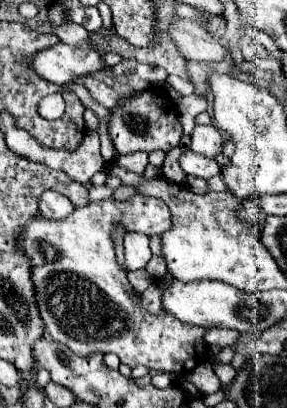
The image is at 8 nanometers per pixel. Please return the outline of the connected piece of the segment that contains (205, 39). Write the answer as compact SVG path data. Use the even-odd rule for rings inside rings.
M177 19L169 27L169 35L185 59L223 61L227 57L227 49L211 33L187 19Z

